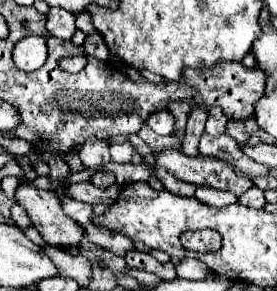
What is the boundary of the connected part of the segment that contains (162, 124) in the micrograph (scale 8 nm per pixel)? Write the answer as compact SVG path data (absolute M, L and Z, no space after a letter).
M158 110L158 112L152 112L152 114L148 116L146 124L148 124L156 134L168 136L168 134L174 132L176 120L174 120L174 116L172 116L170 110Z

